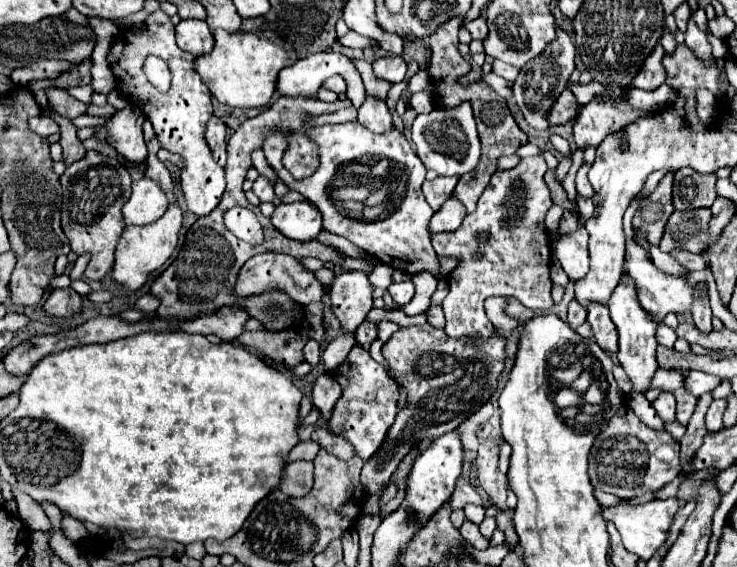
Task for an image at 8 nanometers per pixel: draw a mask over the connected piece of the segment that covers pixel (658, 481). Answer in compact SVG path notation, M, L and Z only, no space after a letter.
M628 398L620 404L618 412L608 422L606 430L596 436L588 454L588 476L594 488L614 494L622 500L642 496L644 492L656 492L680 474L678 462L680 442L666 430L648 428L630 408Z

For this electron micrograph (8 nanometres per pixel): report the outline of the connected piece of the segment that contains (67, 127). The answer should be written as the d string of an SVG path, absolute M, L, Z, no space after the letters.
M48 106L46 110L48 110L48 116L54 118L54 122L60 126L60 134L62 134L60 144L62 144L62 150L64 150L64 162L66 162L66 164L72 164L72 162L76 162L76 160L82 160L82 158L86 156L86 148L82 146L80 138L76 136L78 130L76 130L76 126L72 124L72 120L60 116L60 114L54 112L50 106Z

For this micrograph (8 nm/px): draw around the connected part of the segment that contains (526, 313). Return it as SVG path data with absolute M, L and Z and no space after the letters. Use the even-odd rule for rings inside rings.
M508 298L508 306L506 307L506 313L517 320L520 320L519 323L522 324L535 315L533 310L526 308L515 298Z

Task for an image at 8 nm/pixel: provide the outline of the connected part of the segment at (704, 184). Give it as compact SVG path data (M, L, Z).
M680 168L674 174L672 204L674 210L710 208L716 200L716 174L700 174L692 168Z

